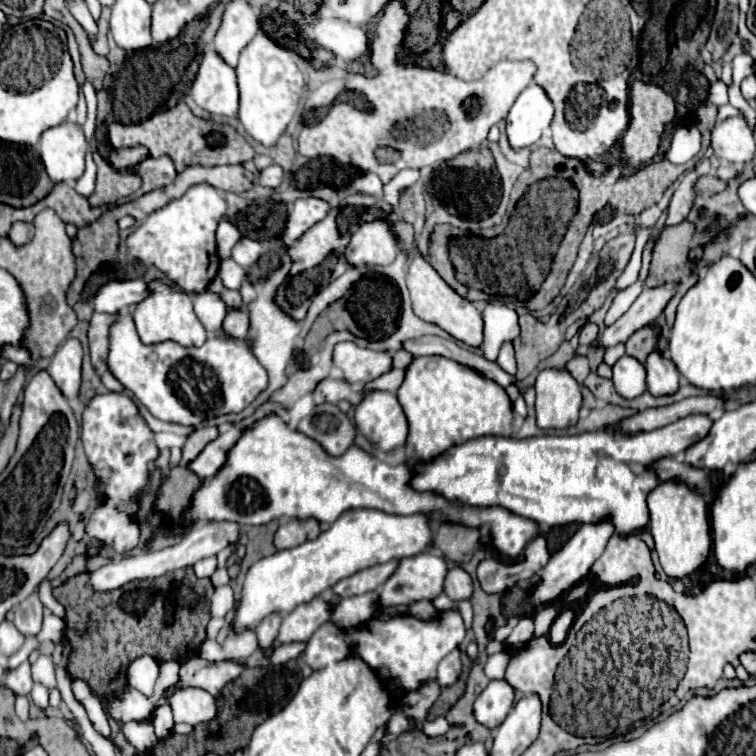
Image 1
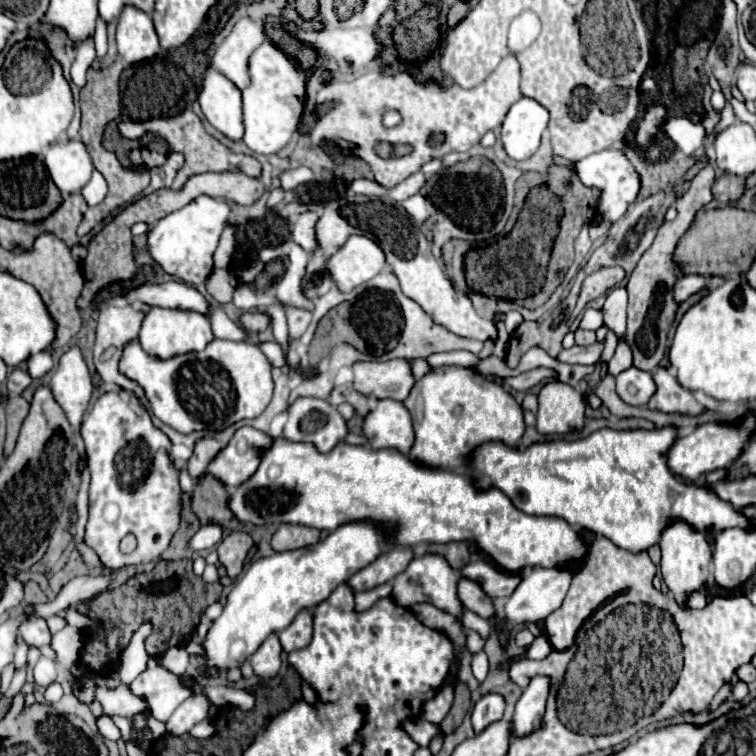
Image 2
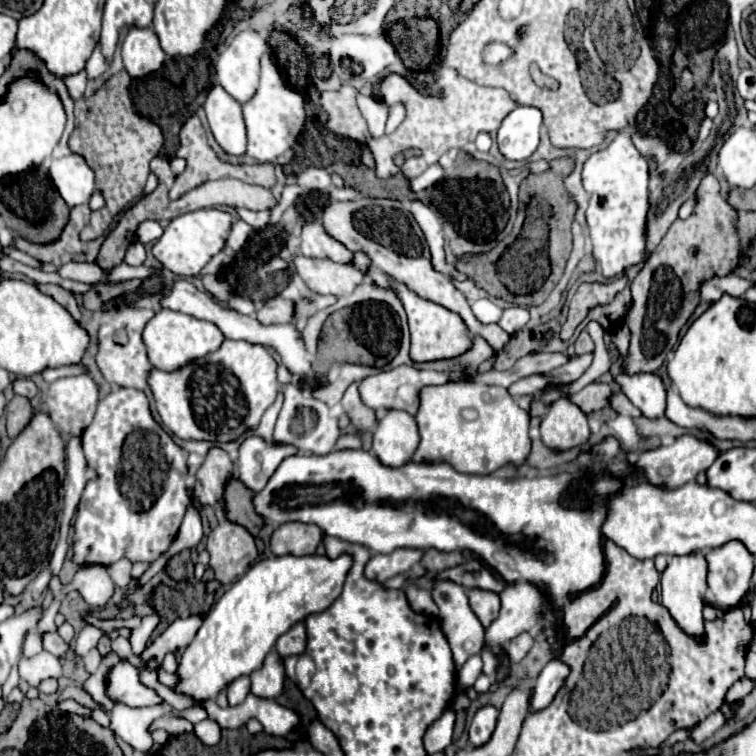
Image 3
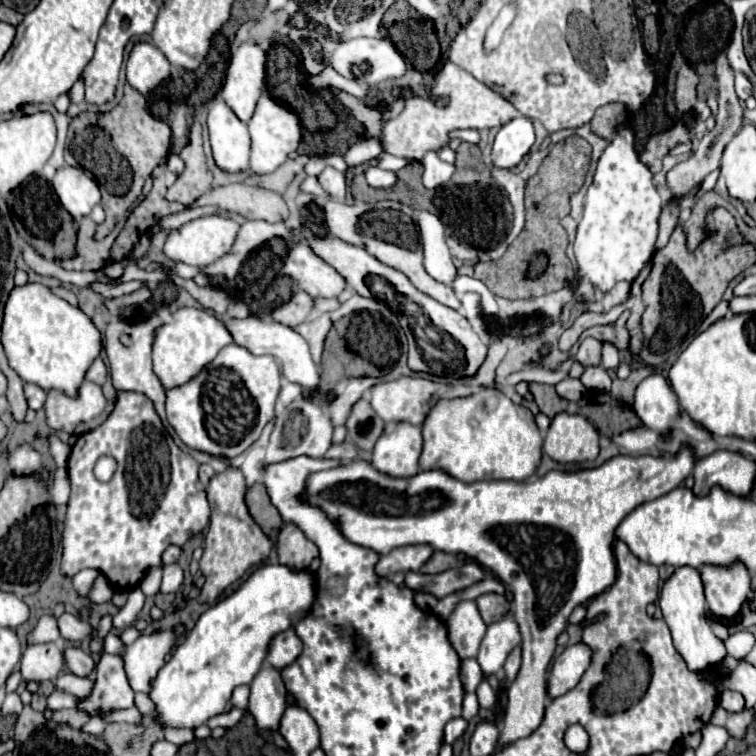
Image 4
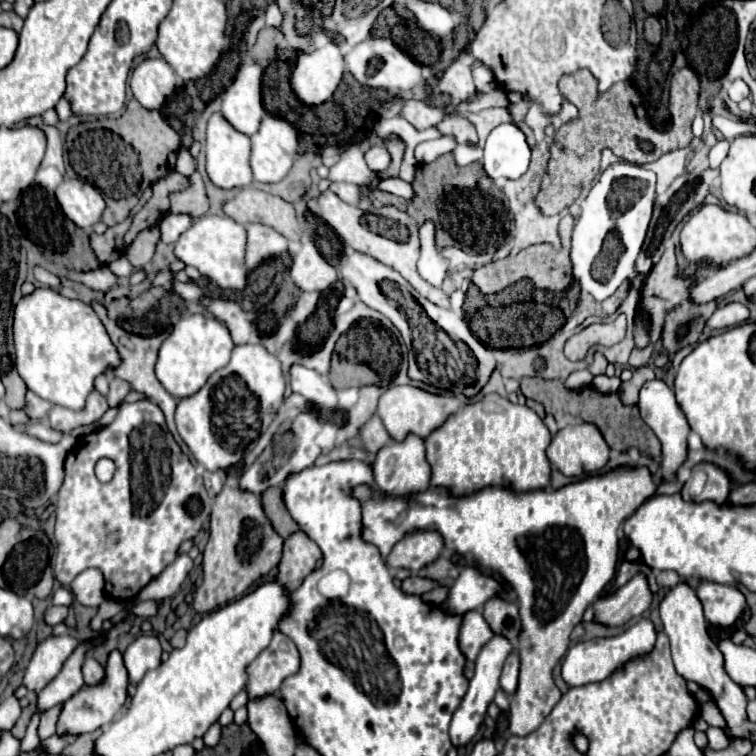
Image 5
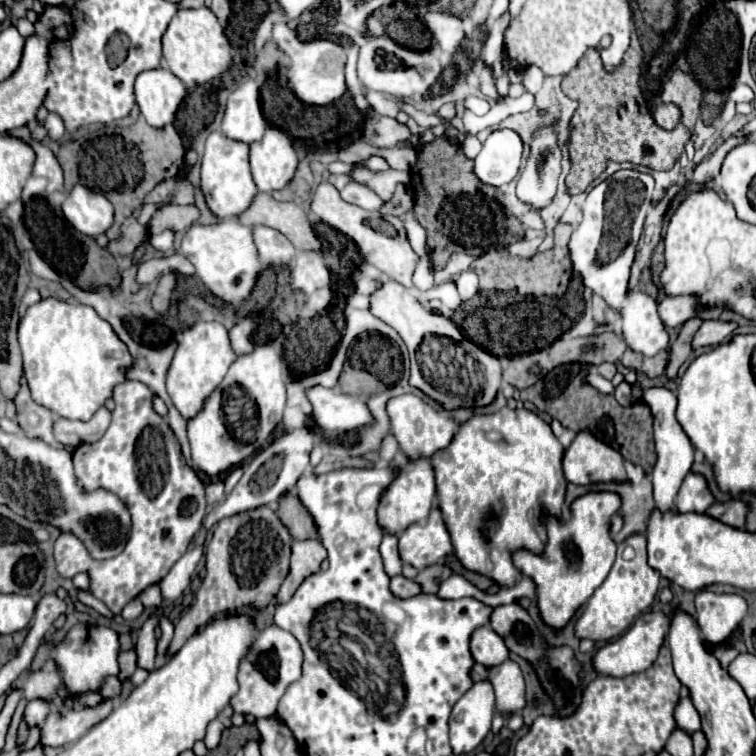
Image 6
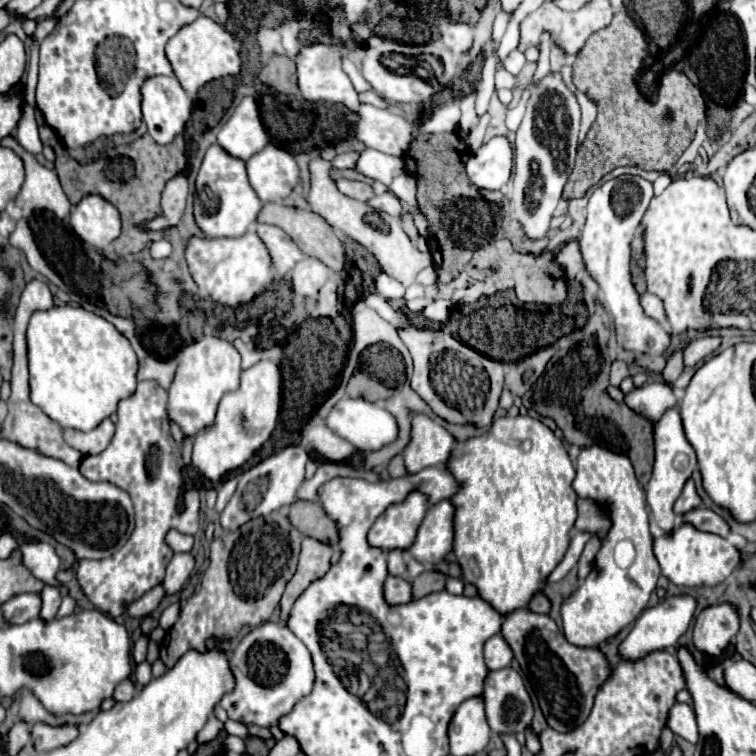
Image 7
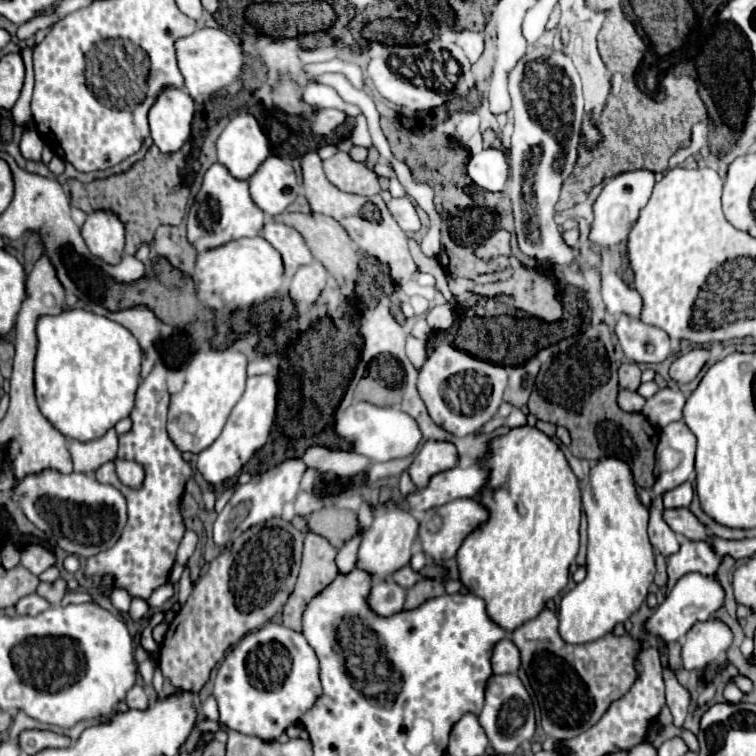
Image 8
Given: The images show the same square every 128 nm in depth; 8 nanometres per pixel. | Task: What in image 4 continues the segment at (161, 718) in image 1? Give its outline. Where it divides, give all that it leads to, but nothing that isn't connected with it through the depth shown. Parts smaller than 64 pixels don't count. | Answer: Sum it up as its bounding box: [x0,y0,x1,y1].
[80,652,134,714]

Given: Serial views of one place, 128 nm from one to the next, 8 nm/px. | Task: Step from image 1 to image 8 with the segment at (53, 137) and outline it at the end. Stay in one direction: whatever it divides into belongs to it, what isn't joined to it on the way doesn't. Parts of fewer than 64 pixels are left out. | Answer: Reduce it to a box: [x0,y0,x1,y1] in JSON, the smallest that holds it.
[82,210,124,264]

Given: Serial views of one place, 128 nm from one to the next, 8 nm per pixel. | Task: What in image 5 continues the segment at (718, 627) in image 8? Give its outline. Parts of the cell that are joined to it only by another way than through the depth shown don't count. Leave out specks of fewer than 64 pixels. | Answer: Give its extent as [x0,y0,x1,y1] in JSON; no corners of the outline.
[696,580,746,626]

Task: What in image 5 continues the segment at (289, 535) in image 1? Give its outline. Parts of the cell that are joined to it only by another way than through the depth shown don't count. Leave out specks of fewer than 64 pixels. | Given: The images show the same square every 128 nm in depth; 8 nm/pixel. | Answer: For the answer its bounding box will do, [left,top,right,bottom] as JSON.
[278,530,320,594]

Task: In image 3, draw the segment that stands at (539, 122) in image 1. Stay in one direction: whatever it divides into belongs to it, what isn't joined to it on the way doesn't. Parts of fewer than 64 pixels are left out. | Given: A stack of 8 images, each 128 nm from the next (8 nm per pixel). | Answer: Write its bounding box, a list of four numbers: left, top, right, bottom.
[498,106,542,160]

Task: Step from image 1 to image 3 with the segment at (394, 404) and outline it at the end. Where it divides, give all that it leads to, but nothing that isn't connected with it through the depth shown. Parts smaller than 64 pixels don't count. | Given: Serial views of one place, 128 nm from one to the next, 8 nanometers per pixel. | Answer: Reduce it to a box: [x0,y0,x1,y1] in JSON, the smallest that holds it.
[372,410,420,466]

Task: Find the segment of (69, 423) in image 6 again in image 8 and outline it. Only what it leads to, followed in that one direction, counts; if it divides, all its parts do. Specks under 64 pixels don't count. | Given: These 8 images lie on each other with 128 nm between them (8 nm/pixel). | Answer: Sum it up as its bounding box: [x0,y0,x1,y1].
[68,428,118,474]

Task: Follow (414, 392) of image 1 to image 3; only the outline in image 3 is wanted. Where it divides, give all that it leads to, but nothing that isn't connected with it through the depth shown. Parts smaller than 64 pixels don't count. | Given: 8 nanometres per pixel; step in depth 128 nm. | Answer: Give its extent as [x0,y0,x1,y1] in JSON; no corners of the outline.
[412,380,530,474]

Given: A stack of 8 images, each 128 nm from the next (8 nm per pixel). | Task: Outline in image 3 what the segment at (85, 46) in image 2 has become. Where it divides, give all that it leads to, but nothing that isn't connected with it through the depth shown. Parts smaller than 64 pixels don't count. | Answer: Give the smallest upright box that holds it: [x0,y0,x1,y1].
[66,70,88,100]

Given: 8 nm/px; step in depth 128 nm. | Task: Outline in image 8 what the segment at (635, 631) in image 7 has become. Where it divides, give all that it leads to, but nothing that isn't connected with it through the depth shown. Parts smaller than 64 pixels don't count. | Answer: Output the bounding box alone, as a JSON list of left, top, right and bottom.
[644,574,724,644]

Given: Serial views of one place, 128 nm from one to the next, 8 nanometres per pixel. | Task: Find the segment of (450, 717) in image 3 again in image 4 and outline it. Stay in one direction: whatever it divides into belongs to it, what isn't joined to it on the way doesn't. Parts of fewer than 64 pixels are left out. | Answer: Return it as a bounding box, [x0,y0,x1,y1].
[444,718,468,744]

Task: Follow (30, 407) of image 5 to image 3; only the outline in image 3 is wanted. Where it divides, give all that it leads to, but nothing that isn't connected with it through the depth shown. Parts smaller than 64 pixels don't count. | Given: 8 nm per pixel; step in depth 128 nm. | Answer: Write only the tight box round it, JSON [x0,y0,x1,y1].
[12,378,38,398]

